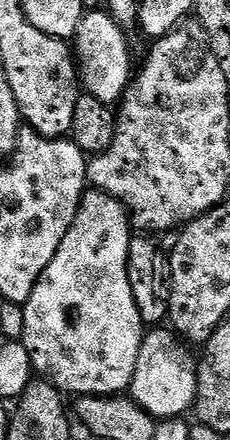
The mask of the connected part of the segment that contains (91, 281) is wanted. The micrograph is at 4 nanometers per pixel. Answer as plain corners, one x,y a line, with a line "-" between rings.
84,193
73,227
69,227
65,239
61,239
61,247
57,247
53,263
49,263
37,287
33,287
33,295
29,295
27,304
23,306
25,331
21,340
29,351
31,368
42,380
57,386
64,395
110,397
131,388
145,332
133,299
133,287
129,287
127,260
132,236
131,219
122,203
107,193

